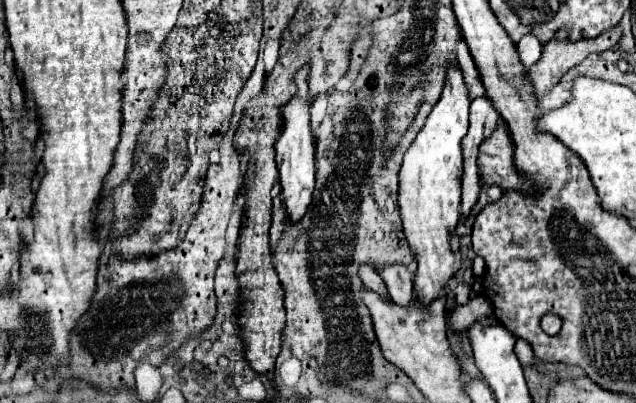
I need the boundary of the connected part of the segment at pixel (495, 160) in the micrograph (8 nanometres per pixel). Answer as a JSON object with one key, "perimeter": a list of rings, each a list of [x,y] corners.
{"perimeter":[[[506,126],[494,128],[494,132],[484,138],[478,154],[478,172],[484,184],[498,184],[508,190],[508,186],[520,186],[520,174],[512,170],[514,144],[506,132]]]}

